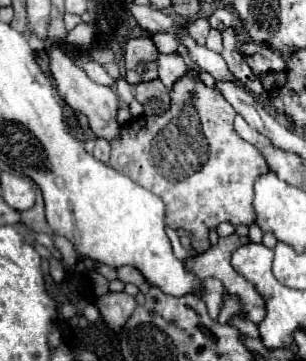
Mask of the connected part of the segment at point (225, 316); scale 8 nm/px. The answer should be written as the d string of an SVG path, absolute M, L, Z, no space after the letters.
M225 295L225 305L223 305L223 309L221 309L219 323L221 323L221 325L225 325L225 323L229 321L229 317L231 317L231 315L241 315L241 305L239 305L239 301L237 301L235 297Z

